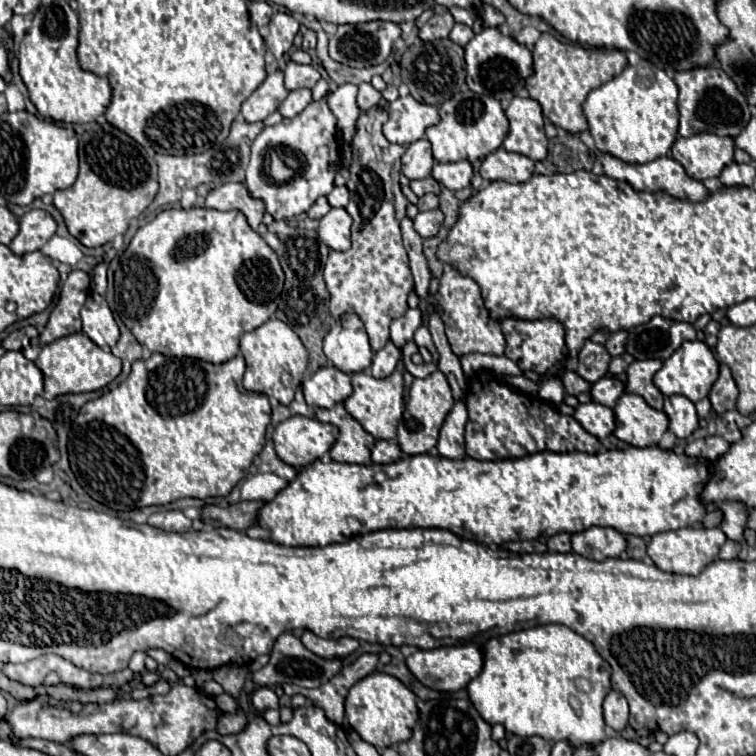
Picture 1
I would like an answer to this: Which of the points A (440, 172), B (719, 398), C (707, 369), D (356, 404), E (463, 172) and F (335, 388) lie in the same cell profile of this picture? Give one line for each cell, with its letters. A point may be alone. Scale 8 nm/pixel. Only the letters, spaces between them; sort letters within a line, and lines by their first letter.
A E
B
C
D
F

